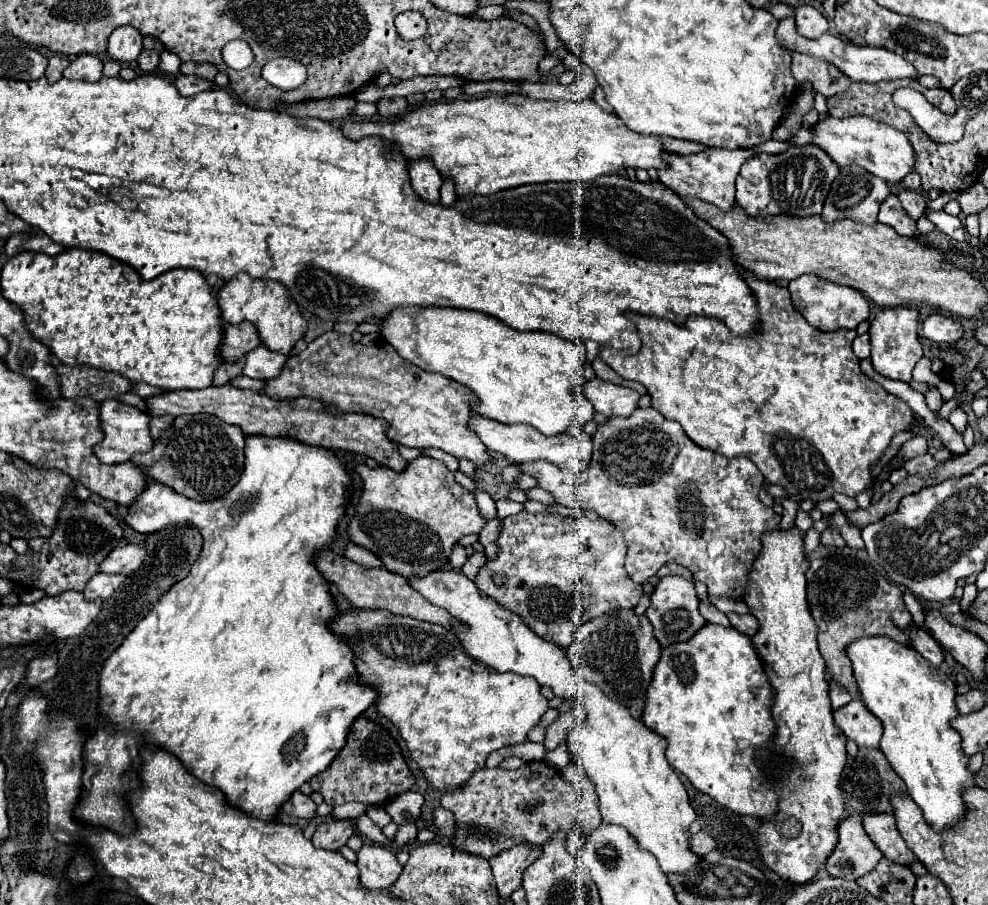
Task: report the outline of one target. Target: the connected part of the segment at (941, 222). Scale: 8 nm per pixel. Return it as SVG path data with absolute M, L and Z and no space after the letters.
M925 210L926 217L929 217L930 221L941 229L945 231L951 239L955 241L963 242L966 241L968 237L965 238L965 231L963 229L963 223L959 217L955 217L945 213L943 210L940 211L929 211Z

